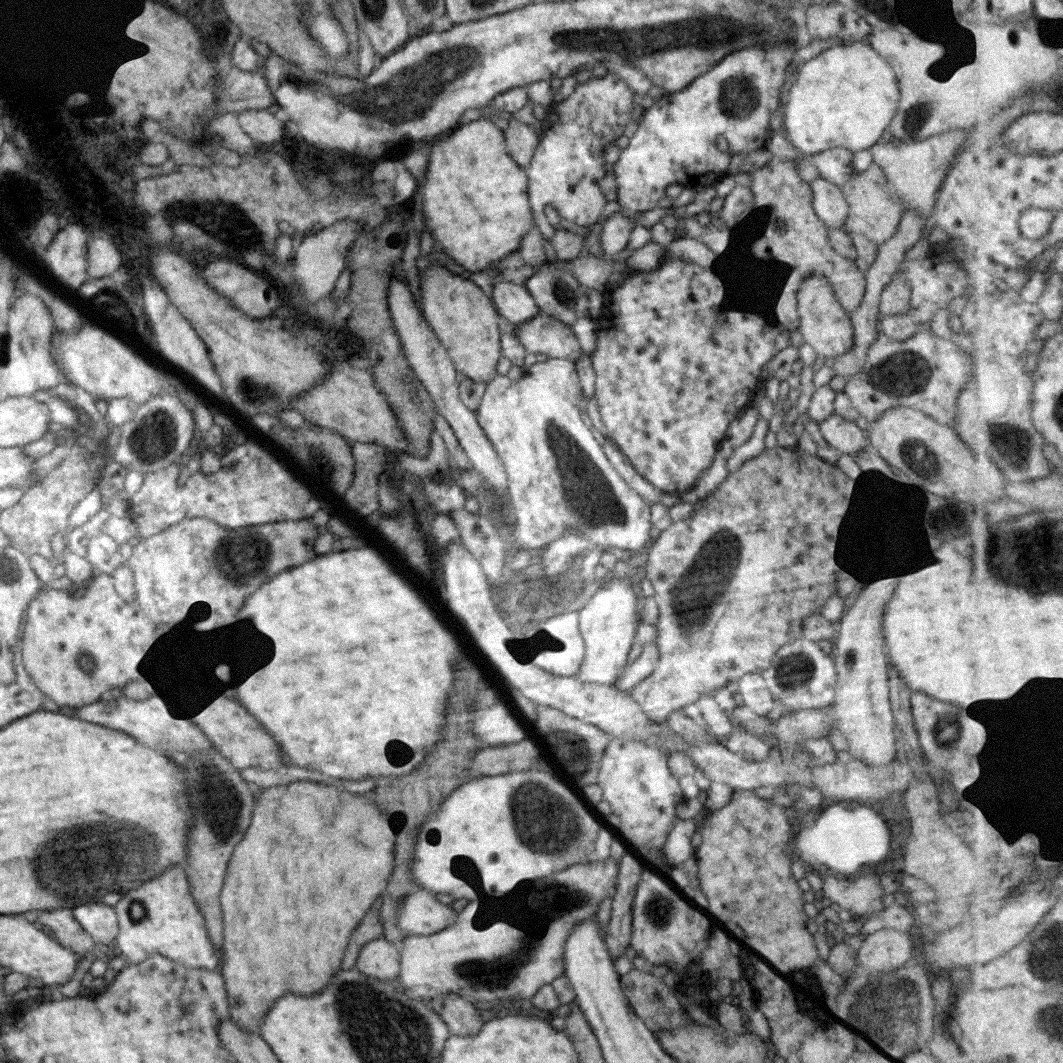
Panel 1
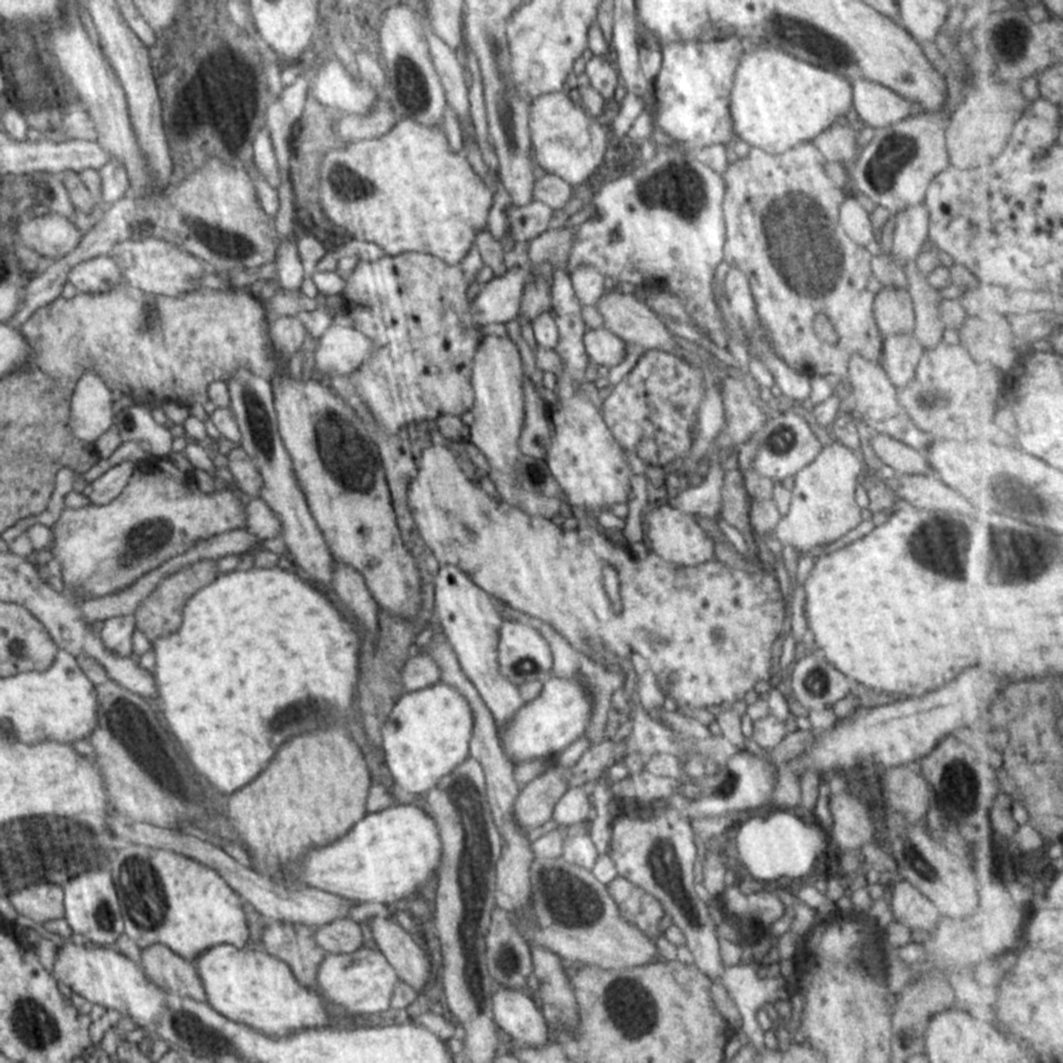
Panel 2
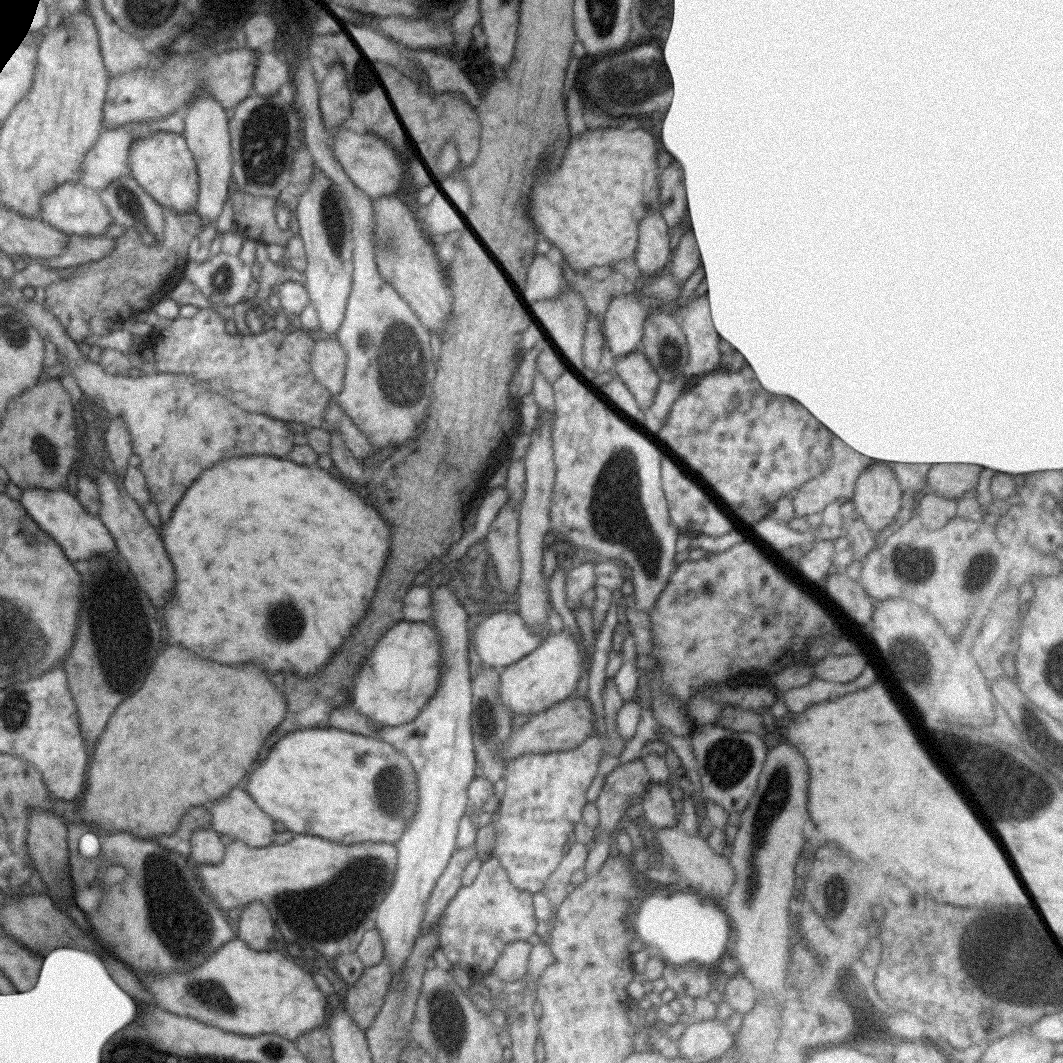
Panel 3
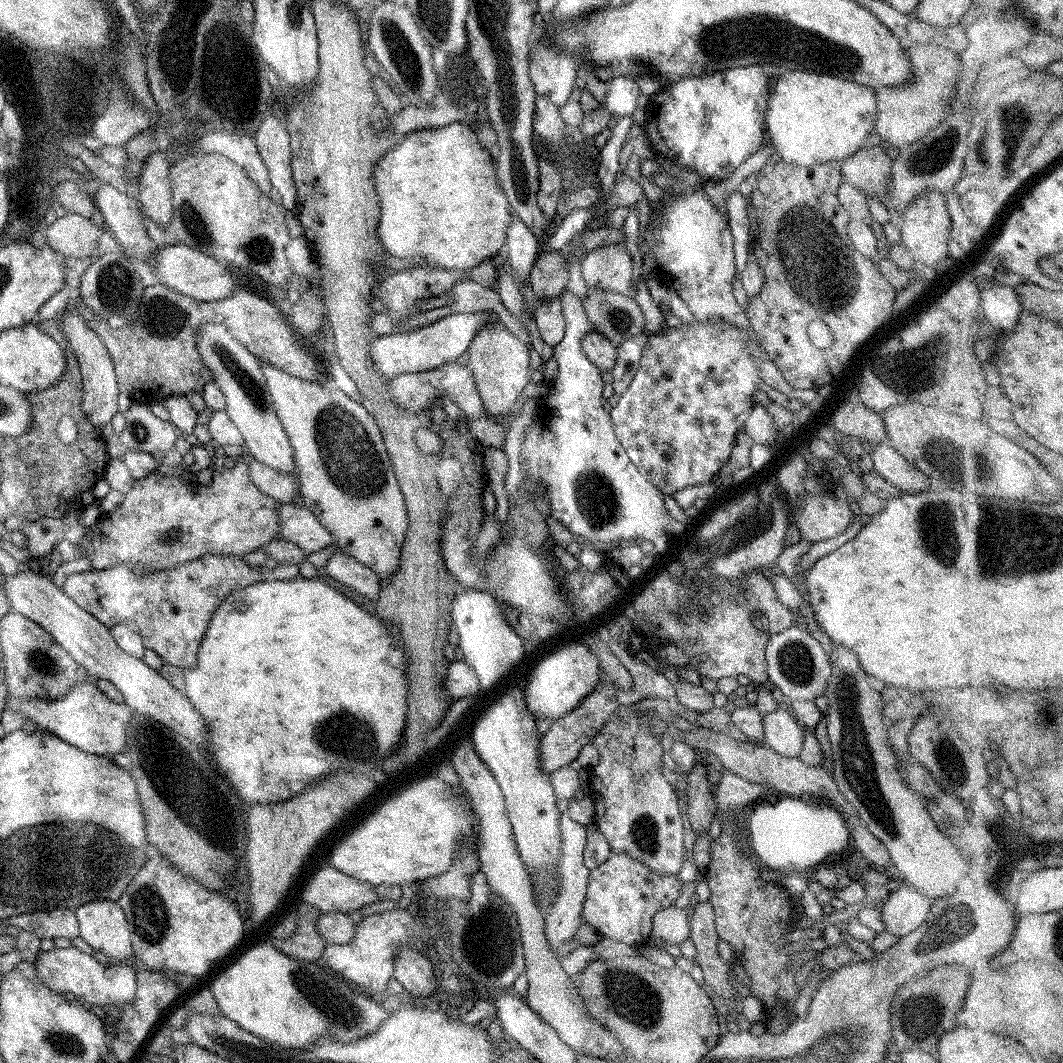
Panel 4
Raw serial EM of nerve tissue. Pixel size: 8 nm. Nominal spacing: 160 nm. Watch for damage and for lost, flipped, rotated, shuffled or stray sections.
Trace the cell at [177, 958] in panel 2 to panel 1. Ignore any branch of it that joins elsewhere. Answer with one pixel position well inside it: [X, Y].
[255, 1057]

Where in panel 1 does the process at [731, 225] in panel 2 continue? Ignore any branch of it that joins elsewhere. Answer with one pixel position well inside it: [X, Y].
[788, 243]

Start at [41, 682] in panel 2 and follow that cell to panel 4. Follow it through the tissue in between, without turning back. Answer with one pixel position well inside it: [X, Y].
[86, 718]

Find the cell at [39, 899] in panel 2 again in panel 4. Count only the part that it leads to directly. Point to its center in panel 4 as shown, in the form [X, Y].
[59, 924]

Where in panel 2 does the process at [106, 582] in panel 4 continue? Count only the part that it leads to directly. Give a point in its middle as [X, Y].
[160, 615]

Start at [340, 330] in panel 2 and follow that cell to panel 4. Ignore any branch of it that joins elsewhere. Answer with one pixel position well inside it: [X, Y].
[427, 349]

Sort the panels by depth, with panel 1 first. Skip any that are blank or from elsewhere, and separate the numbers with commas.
1, 3, 4, 2

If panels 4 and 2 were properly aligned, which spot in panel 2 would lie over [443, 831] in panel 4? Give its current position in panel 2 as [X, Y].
[462, 852]

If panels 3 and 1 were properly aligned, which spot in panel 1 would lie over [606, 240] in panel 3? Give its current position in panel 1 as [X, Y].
[475, 233]

